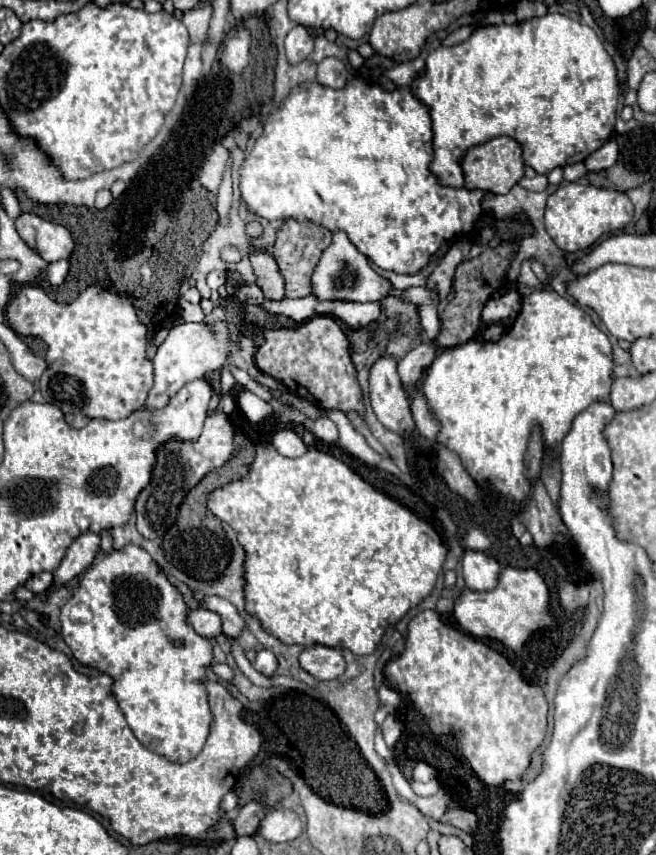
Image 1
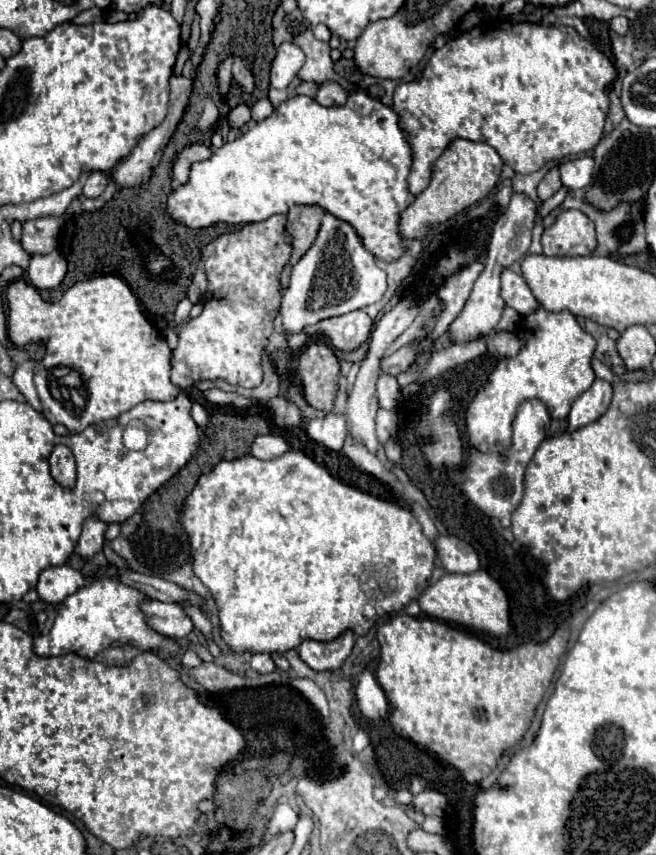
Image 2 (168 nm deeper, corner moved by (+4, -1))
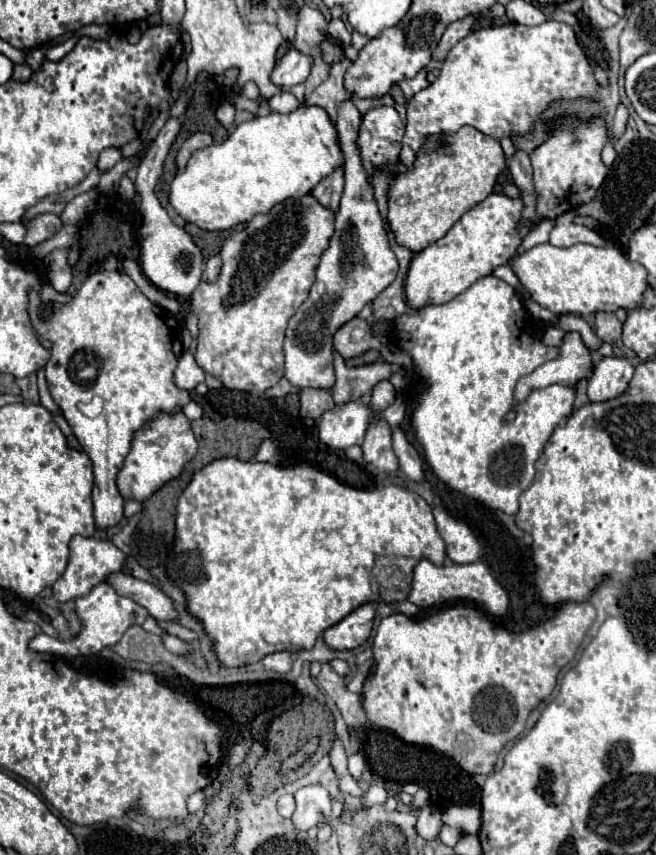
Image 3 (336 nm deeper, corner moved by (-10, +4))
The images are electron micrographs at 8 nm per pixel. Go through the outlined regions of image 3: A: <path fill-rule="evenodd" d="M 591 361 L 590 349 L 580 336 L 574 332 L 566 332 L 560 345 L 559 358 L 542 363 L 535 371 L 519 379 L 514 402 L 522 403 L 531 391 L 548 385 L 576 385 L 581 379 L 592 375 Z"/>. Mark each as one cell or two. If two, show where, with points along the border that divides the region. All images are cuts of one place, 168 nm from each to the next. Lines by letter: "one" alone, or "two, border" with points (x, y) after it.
A: one

